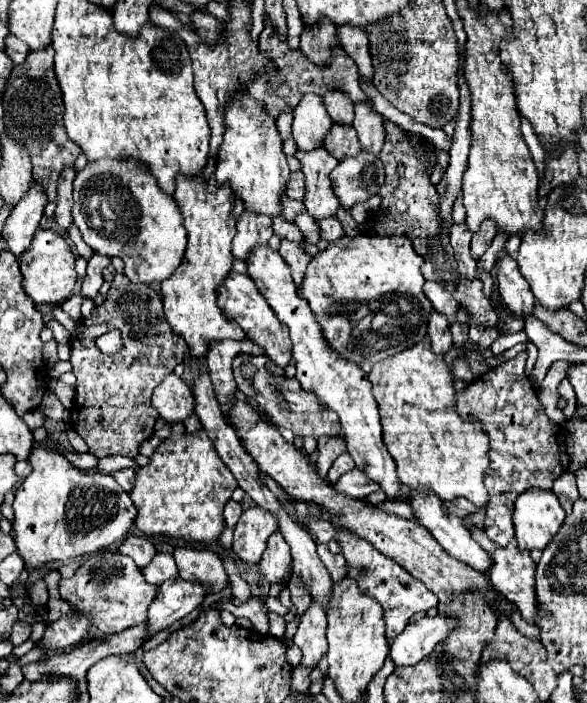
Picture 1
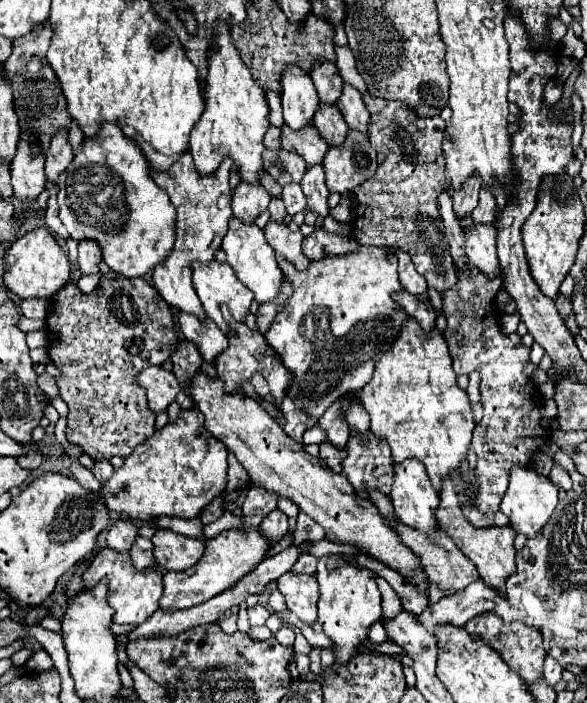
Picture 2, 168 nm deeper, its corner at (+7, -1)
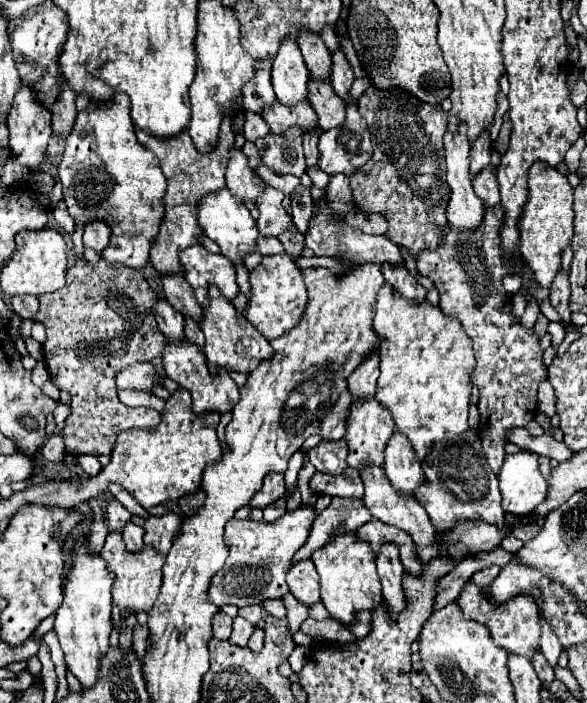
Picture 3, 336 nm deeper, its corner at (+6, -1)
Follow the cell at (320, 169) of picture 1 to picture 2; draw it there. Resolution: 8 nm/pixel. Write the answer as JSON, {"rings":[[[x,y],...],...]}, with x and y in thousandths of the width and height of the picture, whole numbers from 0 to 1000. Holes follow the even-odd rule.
{"rings":[[[480,179],[477,185],[480,211],[504,213],[511,222],[518,222],[525,236],[549,230],[552,219],[559,216],[559,205],[552,196],[545,196],[545,188],[535,179],[521,179],[518,185],[491,185],[491,179]]]}

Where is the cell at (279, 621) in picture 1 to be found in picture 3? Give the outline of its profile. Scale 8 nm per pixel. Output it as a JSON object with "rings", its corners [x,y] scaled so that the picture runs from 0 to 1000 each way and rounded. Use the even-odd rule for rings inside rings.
{"rings":[[[445,859],[417,862],[417,865],[411,865],[411,868],[407,868],[407,876],[421,879],[421,882],[424,882],[431,890],[438,890],[438,888],[441,888],[441,882],[445,882],[445,873],[448,873],[448,862],[445,862]]]}

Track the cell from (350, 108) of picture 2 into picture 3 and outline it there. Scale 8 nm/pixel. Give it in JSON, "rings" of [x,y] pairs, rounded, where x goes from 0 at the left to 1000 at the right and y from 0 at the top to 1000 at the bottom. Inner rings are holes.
{"rings":[[[581,71],[567,74],[564,80],[567,80],[567,111],[564,111],[564,122],[567,122],[571,134],[574,134],[588,148],[595,148],[595,142],[598,142],[595,128],[598,128],[598,119],[601,119],[601,114],[605,114],[601,100],[598,100],[598,94],[595,94],[595,88],[588,85],[588,80],[584,80]]]}

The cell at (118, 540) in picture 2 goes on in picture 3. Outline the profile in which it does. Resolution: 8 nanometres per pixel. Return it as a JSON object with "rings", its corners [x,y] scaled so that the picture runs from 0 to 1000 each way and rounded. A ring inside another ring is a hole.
{"rings":[[[189,711],[182,717],[182,745],[186,754],[193,757],[210,757],[213,745],[223,740],[223,728],[216,723],[210,723],[199,711]]]}

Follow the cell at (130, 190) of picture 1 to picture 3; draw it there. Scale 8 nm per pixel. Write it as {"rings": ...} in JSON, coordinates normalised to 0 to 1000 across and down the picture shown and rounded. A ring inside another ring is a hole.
{"rings":[[[199,134],[199,145],[193,145],[193,151],[179,151],[179,156],[148,151],[131,162],[128,179],[114,196],[111,222],[101,233],[101,256],[107,262],[114,299],[135,319],[175,313],[189,324],[189,347],[172,358],[172,364],[186,376],[210,376],[230,384],[247,381],[261,339],[267,339],[281,307],[281,250],[267,236],[267,225],[261,225],[261,219],[254,219],[230,193],[227,174],[220,168],[220,139],[213,134]]]}

